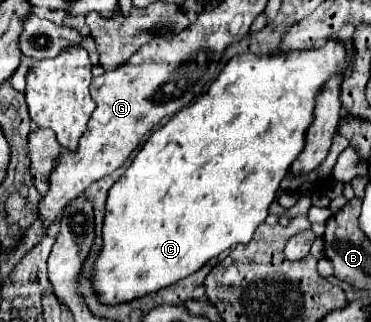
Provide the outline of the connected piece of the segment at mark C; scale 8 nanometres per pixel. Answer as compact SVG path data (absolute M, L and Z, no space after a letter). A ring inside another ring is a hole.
M327 39L327 43L317 51L289 51L289 53L267 53L267 55L237 55L229 59L229 63L223 67L219 77L211 83L211 87L189 107L183 107L179 113L171 117L169 123L165 123L161 129L149 135L141 151L135 155L133 163L127 167L123 177L109 189L107 205L105 205L105 221L103 221L103 247L99 251L99 257L95 259L95 265L91 269L91 285L97 293L97 301L103 305L119 305L129 303L133 299L139 299L143 295L155 293L163 287L169 287L191 273L199 271L209 259L217 257L219 253L231 249L239 243L249 243L255 229L265 221L269 215L269 205L275 199L275 193L279 189L281 179L285 177L291 163L297 159L297 155L303 151L305 145L305 131L309 129L313 121L313 107L315 107L315 95L321 91L327 79L331 79L335 73L345 73L345 69L351 65L347 49L343 41Z

